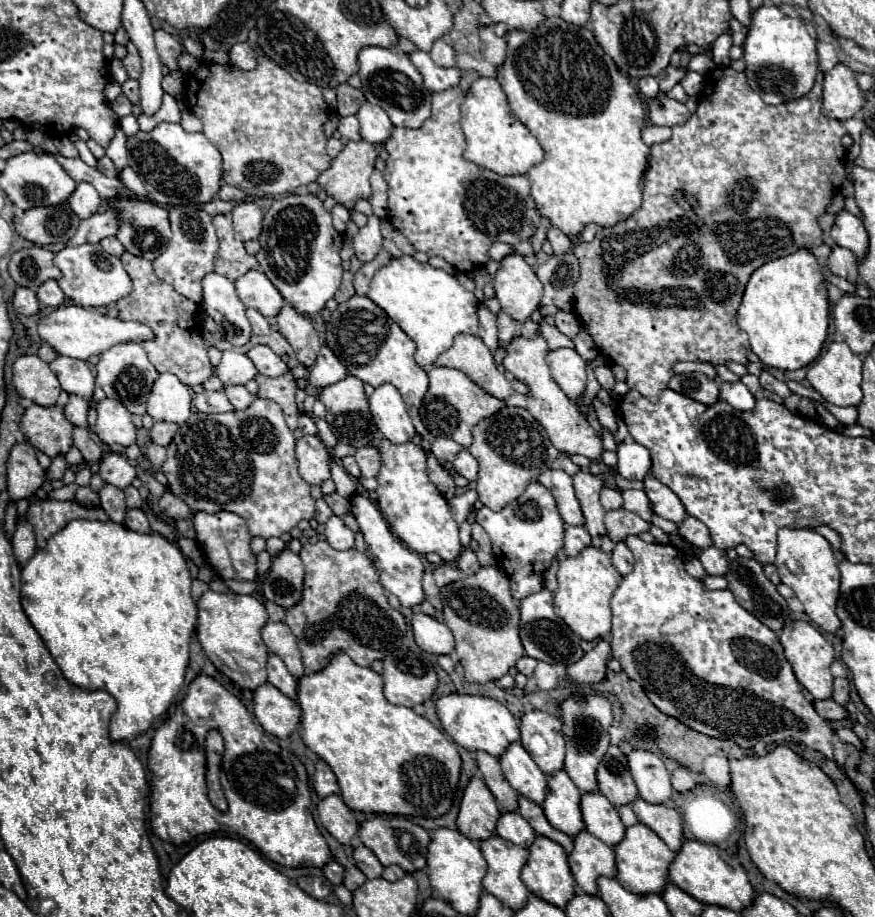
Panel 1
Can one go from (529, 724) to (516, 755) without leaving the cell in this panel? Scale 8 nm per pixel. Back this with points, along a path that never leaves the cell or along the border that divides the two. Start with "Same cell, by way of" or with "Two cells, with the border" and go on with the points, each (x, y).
Two cells, with the border (520, 741), (526, 752), (532, 756), (532, 760), (538, 764), (540, 770), (549, 777)

